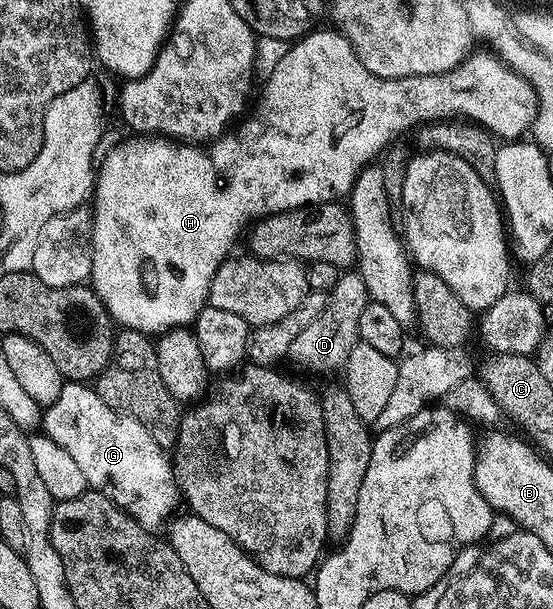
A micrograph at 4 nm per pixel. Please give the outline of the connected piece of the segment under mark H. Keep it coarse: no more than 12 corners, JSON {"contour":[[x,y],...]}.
{"contour":[[340,31],[272,64],[236,129],[99,163],[91,286],[192,324],[241,226],[344,200],[412,127],[517,141],[492,50],[384,79]]}

